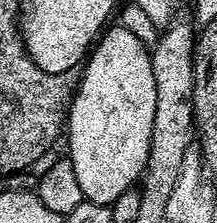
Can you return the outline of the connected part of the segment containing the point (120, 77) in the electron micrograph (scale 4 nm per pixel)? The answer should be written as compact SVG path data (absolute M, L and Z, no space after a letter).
M121 25L111 26L95 42L85 60L82 82L74 92L68 116L68 158L72 169L76 169L76 181L85 202L109 207L141 180L152 141L152 117L156 117L156 77L152 77L150 51L140 41L140 37L128 33L128 29Z

